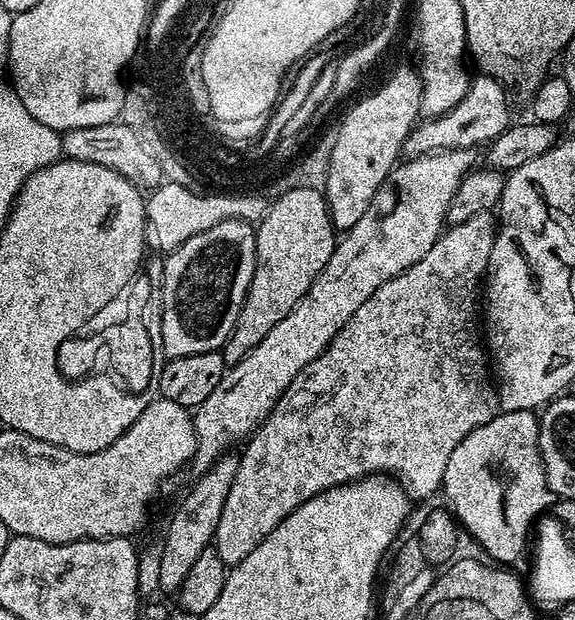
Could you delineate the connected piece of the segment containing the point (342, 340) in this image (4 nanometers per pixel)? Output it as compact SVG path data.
M493 213L472 216L472 220L464 220L464 224L443 229L436 244L432 244L428 256L424 256L424 260L416 260L412 268L376 288L376 292L372 292L372 296L368 296L368 300L364 300L364 304L356 308L348 324L344 324L344 328L332 339L324 353L309 362L296 376L296 380L288 384L272 412L250 435L241 447L243 450L240 450L236 480L232 480L228 500L224 500L224 510L220 512L220 522L216 524L212 543L212 549L218 553L220 560L225 562L227 567L235 566L240 560L244 560L244 556L248 556L248 552L252 552L252 548L256 548L256 544L260 544L260 540L264 540L264 536L268 536L268 532L272 532L272 528L280 524L280 520L284 520L293 510L300 508L300 504L333 486L342 486L346 482L354 482L370 474L384 474L401 482L407 494L414 500L430 498L434 493L437 495L441 491L444 468L448 468L448 456L456 452L456 444L460 444L460 440L468 436L468 432L480 428L480 424L488 424L488 420L492 420L500 410L496 382L488 365L488 354L484 349L483 335L480 333L480 287L490 265L495 233L496 218Z

